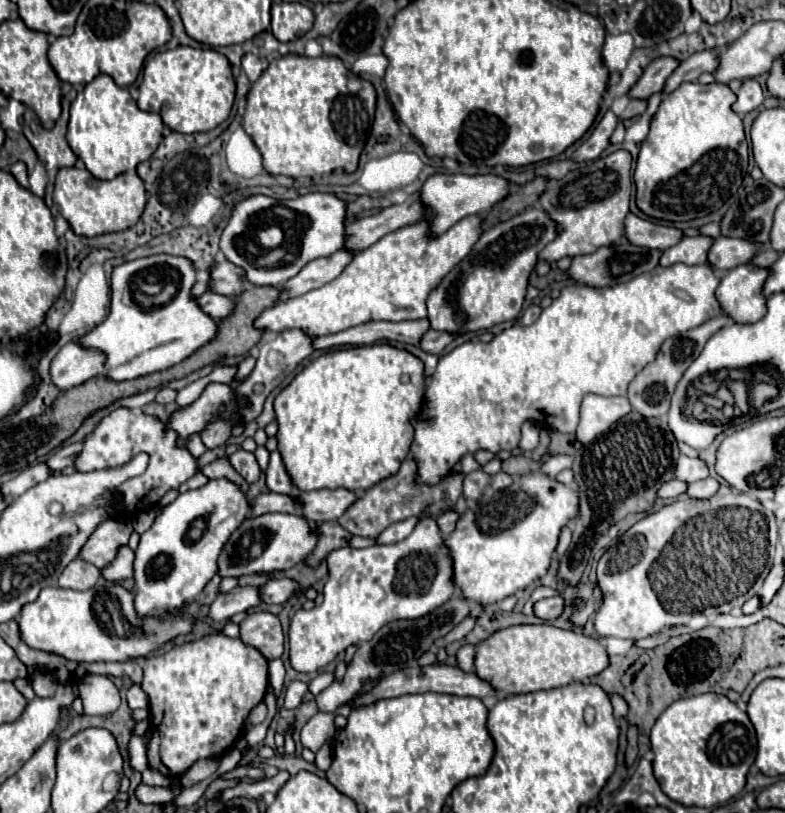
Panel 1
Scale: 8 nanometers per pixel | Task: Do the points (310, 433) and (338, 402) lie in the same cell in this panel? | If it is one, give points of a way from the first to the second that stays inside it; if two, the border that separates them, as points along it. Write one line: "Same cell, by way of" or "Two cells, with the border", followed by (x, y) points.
Same cell, by way of (310, 435)

